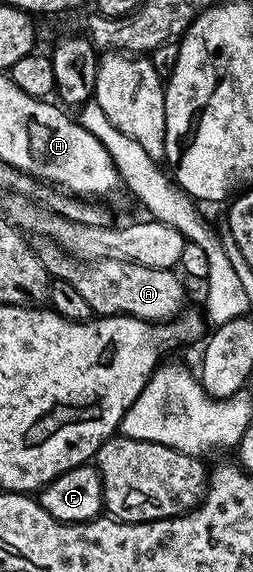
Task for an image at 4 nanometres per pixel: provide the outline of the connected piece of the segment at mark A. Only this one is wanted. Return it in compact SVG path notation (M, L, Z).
M50 241L38 244L37 250L50 275L69 281L69 285L73 285L73 289L79 290L81 297L89 301L96 316L132 315L159 325L162 319L176 319L185 310L186 303L183 302L187 299L187 291L183 288L184 280L178 270L170 267L146 267L128 259L108 257L99 257L96 263L78 263L74 254Z

